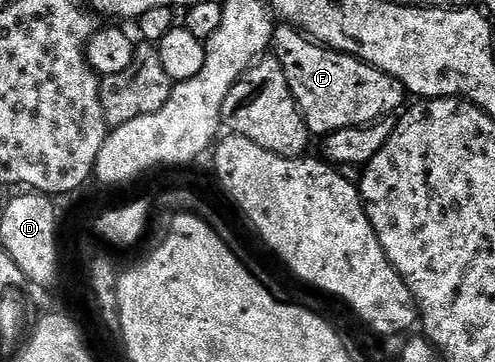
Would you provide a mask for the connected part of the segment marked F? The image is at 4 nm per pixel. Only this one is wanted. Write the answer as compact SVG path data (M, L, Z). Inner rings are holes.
M286 23L275 30L273 56L285 67L285 79L289 79L289 87L303 112L308 134L315 136L316 133L316 138L322 139L342 129L374 125L390 118L390 113L398 114L408 104L406 87L393 75L353 55L320 45Z

